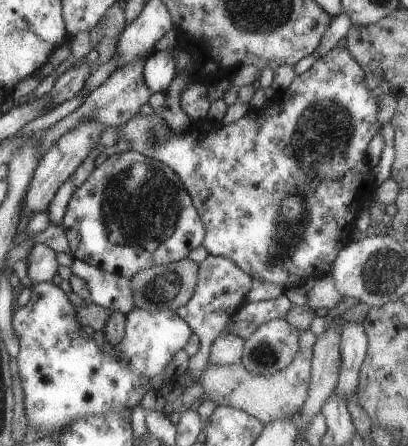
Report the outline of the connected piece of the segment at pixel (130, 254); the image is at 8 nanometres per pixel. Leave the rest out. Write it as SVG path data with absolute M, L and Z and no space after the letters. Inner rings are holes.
M137 151L102 157L87 178L73 191L59 224L73 259L99 270L130 279L140 270L165 266L185 258L204 239L204 226L180 178L161 161Z

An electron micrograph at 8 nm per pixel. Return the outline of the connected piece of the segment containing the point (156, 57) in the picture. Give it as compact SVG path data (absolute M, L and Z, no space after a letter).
M166 50L155 51L144 60L142 75L152 93L163 93L176 75L175 60L170 54Z

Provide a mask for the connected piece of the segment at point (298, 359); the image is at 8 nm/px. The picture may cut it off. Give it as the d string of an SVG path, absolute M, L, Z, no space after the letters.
M309 329L302 330L298 336L298 349L293 360L281 370L270 375L250 373L241 363L211 364L207 363L198 374L193 384L203 388L205 398L218 406L227 405L242 410L260 420L263 424L289 417L302 407L307 398L310 383L310 364L312 348L316 341L315 334Z

